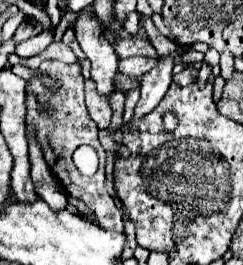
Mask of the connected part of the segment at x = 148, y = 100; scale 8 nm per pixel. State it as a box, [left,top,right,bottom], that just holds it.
[132,50,182,124]

